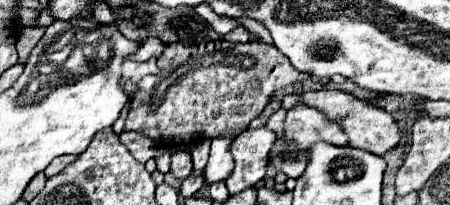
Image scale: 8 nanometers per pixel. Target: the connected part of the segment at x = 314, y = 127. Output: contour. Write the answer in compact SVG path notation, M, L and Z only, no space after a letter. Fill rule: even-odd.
M294 105L292 109L288 109L288 113L284 117L284 135L278 137L270 149L268 165L274 167L276 173L282 171L282 173L286 173L286 177L298 179L308 165L310 147L318 141L326 141L326 143L334 143L334 145L346 145L348 143L346 135L340 131L338 123L324 119L324 115L320 115L318 111L312 111L310 107Z

